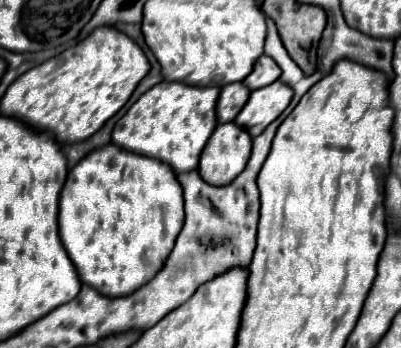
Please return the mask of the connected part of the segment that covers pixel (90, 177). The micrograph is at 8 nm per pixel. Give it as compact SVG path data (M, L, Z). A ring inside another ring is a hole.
M107 144L87 154L69 170L65 188L59 198L59 236L77 268L79 280L103 296L119 298L145 286L165 264L183 228L183 192L169 166L159 160L133 154L119 146Z

